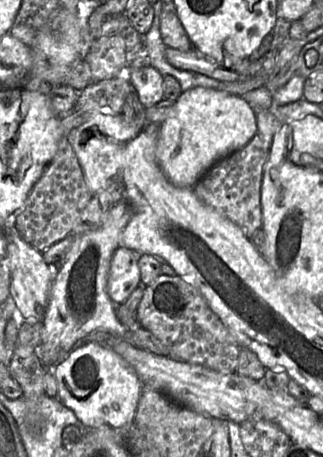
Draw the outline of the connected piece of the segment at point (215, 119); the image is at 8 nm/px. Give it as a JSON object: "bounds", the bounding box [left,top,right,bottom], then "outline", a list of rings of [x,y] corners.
{"bounds":[156,87,256,188],"outline":[[[195,87],[181,93],[173,114],[160,124],[156,157],[170,182],[193,188],[222,158],[242,149],[256,134],[255,111],[241,96]]]}

